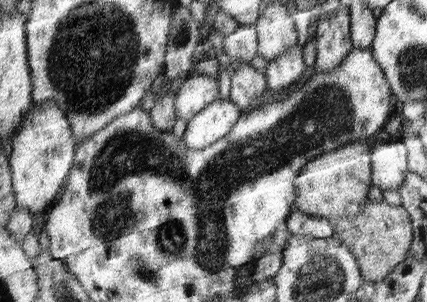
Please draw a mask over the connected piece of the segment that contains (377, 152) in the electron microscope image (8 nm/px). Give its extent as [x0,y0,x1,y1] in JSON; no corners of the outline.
[372,139,408,191]

